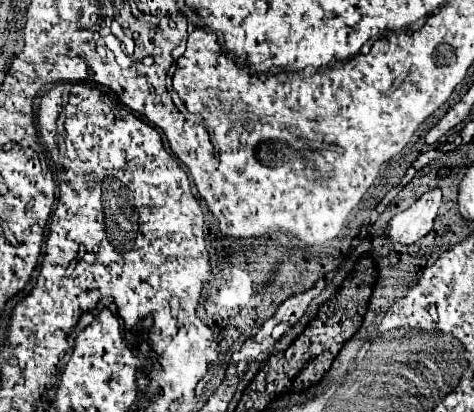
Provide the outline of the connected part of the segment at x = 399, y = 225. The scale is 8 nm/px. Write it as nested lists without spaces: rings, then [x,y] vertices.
[[[440,187],[430,189],[412,207],[408,207],[406,211],[392,217],[386,235],[392,241],[406,243],[406,245],[420,241],[432,229],[432,223],[440,209],[440,203],[442,203]]]

